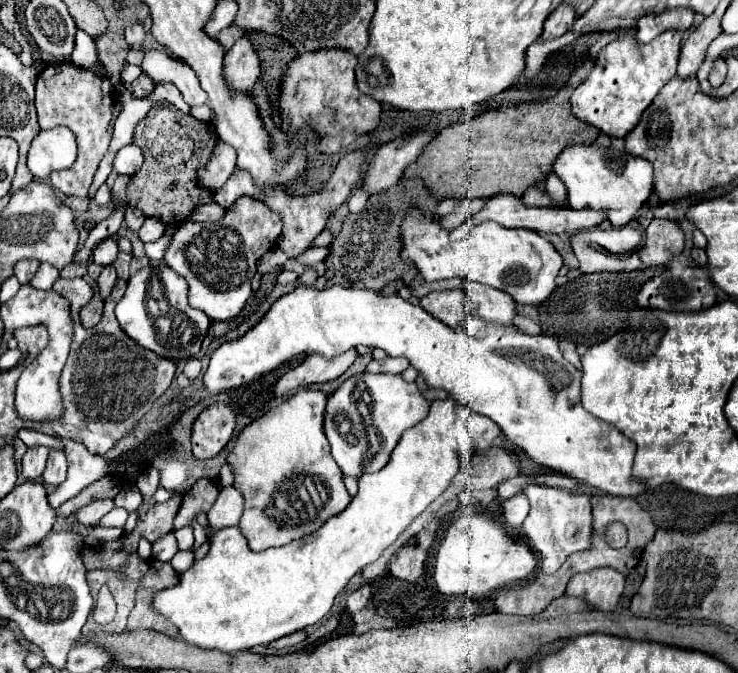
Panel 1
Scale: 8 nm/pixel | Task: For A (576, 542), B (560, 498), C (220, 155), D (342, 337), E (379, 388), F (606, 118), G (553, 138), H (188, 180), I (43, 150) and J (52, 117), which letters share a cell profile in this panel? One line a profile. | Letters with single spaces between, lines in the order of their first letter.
A B
C
D
E
F
G
H
I
J

